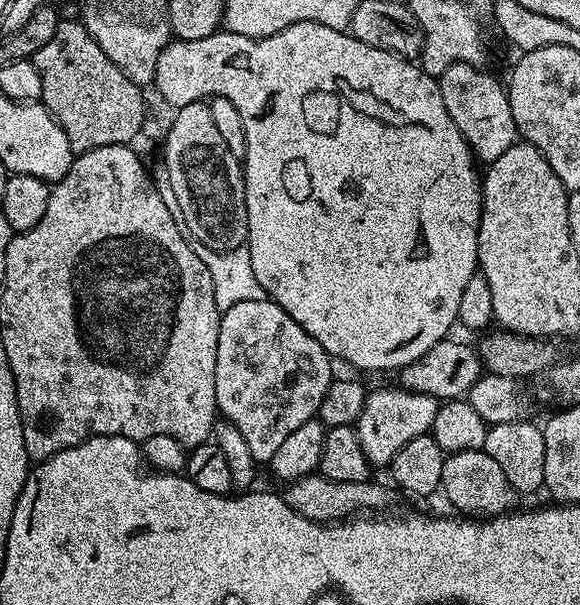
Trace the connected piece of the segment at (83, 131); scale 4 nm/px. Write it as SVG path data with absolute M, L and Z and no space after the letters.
M61 20L54 32L54 36L43 48L38 48L38 52L31 58L31 62L38 68L38 76L42 76L42 96L40 101L54 116L54 120L60 125L62 132L66 132L66 140L70 144L73 155L84 154L87 150L93 150L94 148L122 146L131 143L133 141L131 138L143 128L145 91L141 87L136 86L134 80L130 80L130 76L126 76L126 72L122 72L122 68L118 68L118 64L114 64L114 60L110 60L110 56L106 56L106 52L102 52L102 48L98 48L98 44L90 36L90 32L84 27L83 21L68 22L68 20Z

